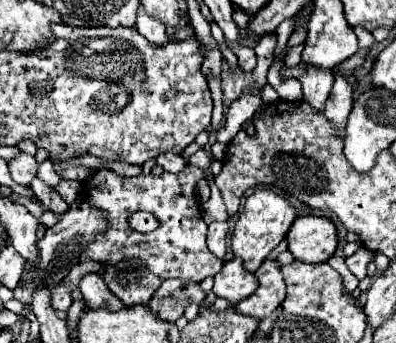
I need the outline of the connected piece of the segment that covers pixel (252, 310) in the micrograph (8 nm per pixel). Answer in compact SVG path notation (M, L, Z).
M264 261L258 267L256 277L258 277L260 285L250 297L236 303L238 313L256 317L256 319L264 319L284 301L286 285L284 285L284 279L282 279L278 267L280 265L276 261Z

